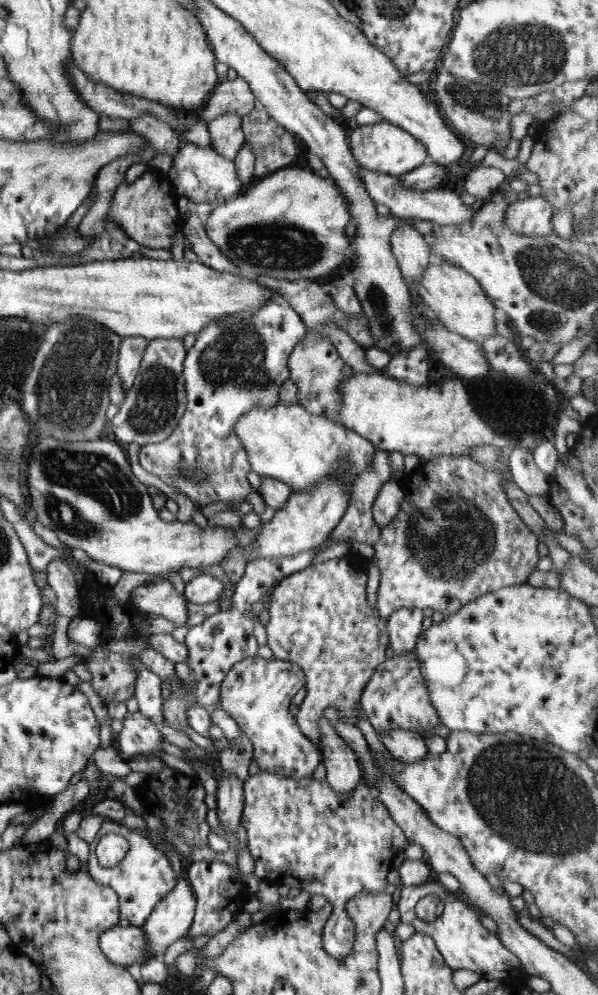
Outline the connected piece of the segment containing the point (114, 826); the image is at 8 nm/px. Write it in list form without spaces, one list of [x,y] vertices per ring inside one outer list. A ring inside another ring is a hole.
[[[118,821],[102,824],[102,828],[96,834],[96,838],[89,842],[89,857],[85,869],[95,881],[106,886],[108,892],[119,897],[121,916],[129,920],[130,925],[137,927],[142,926],[148,920],[148,916],[150,916],[156,904],[164,899],[166,893],[174,889],[178,878],[172,866],[170,866],[168,857],[154,846],[153,841],[144,831],[140,832],[127,828],[122,822]],[[109,833],[124,836],[129,844],[128,852],[122,858],[122,862],[110,868],[100,866],[94,852],[98,841]]]

